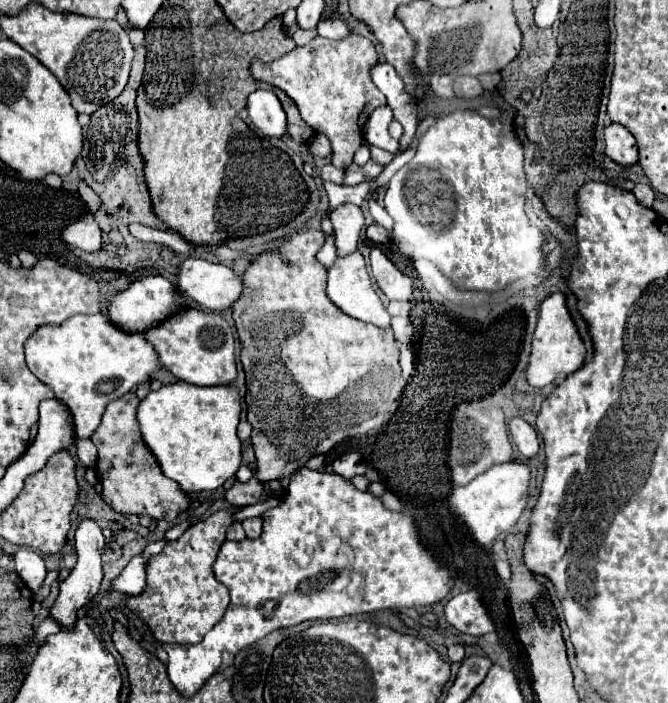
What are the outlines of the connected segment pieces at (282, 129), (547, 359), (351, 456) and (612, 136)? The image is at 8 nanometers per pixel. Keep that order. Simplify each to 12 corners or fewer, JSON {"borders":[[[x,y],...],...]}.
{"borders":[[[257,90],[247,102],[251,122],[281,138],[287,118],[279,98]],[[565,294],[541,304],[527,382],[543,388],[583,366]],[[345,452],[333,462],[343,478],[365,474],[367,462],[359,452]],[[621,124],[605,130],[605,156],[621,166],[637,162],[635,138]]]}

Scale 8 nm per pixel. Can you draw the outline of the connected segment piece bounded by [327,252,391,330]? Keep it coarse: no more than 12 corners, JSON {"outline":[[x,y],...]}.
{"outline":[[359,252],[327,272],[327,298],[347,316],[391,326]]}

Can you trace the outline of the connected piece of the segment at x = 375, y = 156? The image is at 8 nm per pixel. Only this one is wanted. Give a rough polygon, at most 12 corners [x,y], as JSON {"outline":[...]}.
{"outline":[[369,146],[371,160],[387,166],[393,160],[391,152]]}

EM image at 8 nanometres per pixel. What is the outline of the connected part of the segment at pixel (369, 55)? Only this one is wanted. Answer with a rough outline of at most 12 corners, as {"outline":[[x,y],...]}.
{"outline":[[315,36],[251,76],[281,88],[347,168],[387,104],[371,40]]}

